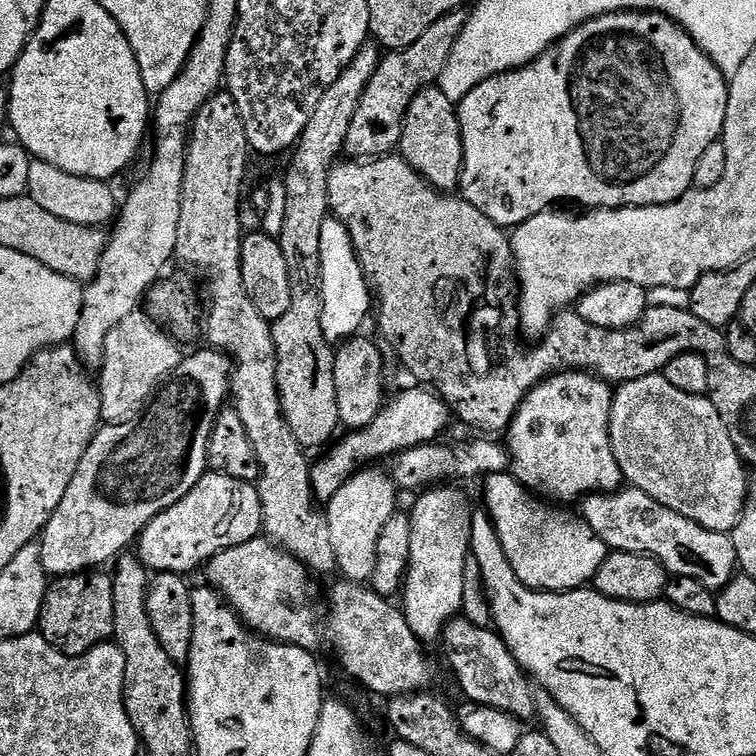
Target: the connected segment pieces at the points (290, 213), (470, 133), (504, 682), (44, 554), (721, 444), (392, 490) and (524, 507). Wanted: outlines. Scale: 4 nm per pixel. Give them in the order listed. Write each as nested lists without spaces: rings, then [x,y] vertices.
[[[365,42],[358,50],[358,54],[354,54],[354,62],[350,62],[350,66],[342,70],[338,82],[334,82],[334,86],[330,86],[330,90],[322,94],[310,122],[306,122],[306,130],[302,130],[300,139],[291,153],[292,161],[289,162],[288,173],[284,176],[284,217],[280,220],[278,239],[282,246],[282,254],[286,258],[286,266],[290,270],[292,297],[286,314],[282,314],[282,318],[278,318],[272,324],[272,337],[276,347],[276,386],[282,414],[294,438],[305,450],[320,447],[323,449],[337,435],[336,428],[341,427],[338,414],[338,390],[334,390],[334,348],[326,338],[326,334],[322,334],[322,298],[320,297],[322,222],[330,218],[328,175],[341,159],[346,134],[350,130],[350,121],[358,111],[358,102],[362,102],[362,94],[366,94],[366,86],[370,78],[374,78],[374,70],[378,70],[381,59],[382,49],[375,42]]]
[[[611,12],[594,18],[566,34],[558,44],[553,44],[534,62],[514,72],[503,72],[492,76],[486,82],[474,86],[466,98],[458,102],[464,165],[460,175],[459,191],[463,199],[469,200],[486,218],[499,224],[505,230],[515,229],[517,224],[534,218],[539,212],[560,206],[563,200],[572,204],[585,204],[588,210],[597,208],[645,208],[659,204],[672,204],[678,198],[691,192],[694,187],[694,169],[698,158],[709,146],[717,143],[724,135],[726,106],[728,105],[729,81],[714,66],[714,62],[686,34],[686,30],[659,12]]]
[[[457,618],[449,620],[444,627],[442,645],[444,656],[464,691],[465,701],[494,706],[494,710],[502,710],[520,721],[531,721],[536,715],[536,701],[532,690],[528,690],[529,679],[525,676],[520,663],[510,654],[506,642],[500,633],[491,627],[474,626],[469,620]]]
[[[207,351],[185,355],[136,419],[125,424],[104,424],[90,442],[70,486],[66,486],[66,494],[62,494],[62,502],[58,502],[58,510],[38,537],[42,566],[49,577],[75,576],[77,572],[99,569],[107,560],[115,561],[127,544],[137,543],[141,530],[154,517],[186,498],[209,471],[210,434],[216,416],[229,399],[233,365],[223,352]]]
[[[663,374],[638,378],[629,384],[619,385],[612,397],[612,413],[608,419],[608,436],[612,439],[614,458],[618,458],[618,466],[622,470],[625,481],[631,487],[642,489],[646,495],[654,498],[662,506],[666,506],[670,510],[674,510],[678,514],[682,514],[686,518],[698,522],[698,526],[702,526],[706,530],[731,533],[733,526],[739,522],[740,516],[744,512],[744,505],[747,501],[748,489],[750,487],[750,481],[748,481],[747,476],[744,474],[744,472],[746,473],[746,465],[740,459],[734,442],[730,442],[730,434],[726,430],[726,426],[722,426],[722,418],[718,414],[718,410],[707,396],[685,394],[683,390],[678,390],[675,386],[670,386],[670,382],[666,382]]]
[[[372,470],[357,471],[326,504],[330,543],[334,545],[336,567],[339,575],[344,575],[341,577],[348,582],[368,582],[375,577],[380,536],[386,522],[390,522],[390,518],[398,510],[398,489],[393,484],[391,475],[387,471],[368,471]]]
[[[508,472],[489,476],[483,484],[483,507],[490,514],[514,574],[527,588],[537,592],[574,592],[595,581],[598,566],[602,566],[610,549],[586,521],[529,492]]]

